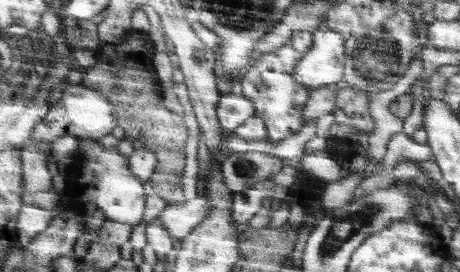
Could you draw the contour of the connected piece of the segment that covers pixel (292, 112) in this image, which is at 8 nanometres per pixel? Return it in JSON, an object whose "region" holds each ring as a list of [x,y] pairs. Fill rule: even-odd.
{"region":[[[283,45],[265,54],[259,54],[259,58],[248,65],[241,74],[239,81],[243,96],[252,102],[256,110],[255,116],[265,122],[267,140],[273,142],[284,140],[304,127],[303,110],[307,106],[312,90],[300,85],[294,76],[301,58],[302,55],[299,55],[292,46]]]}

